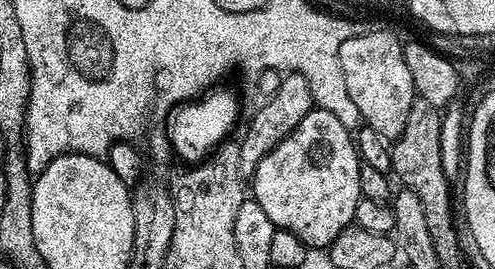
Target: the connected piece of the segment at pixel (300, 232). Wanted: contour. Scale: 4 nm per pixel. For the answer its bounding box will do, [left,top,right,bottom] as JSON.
[251,107,362,250]

